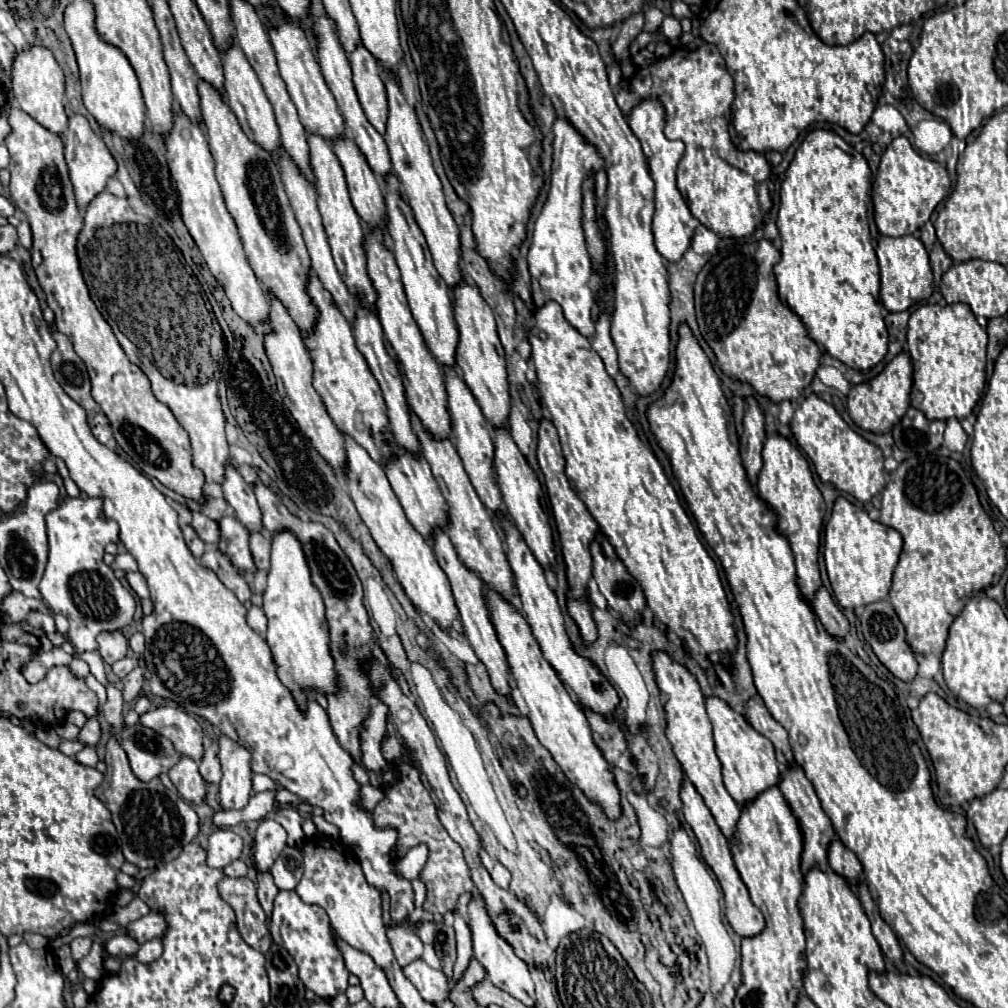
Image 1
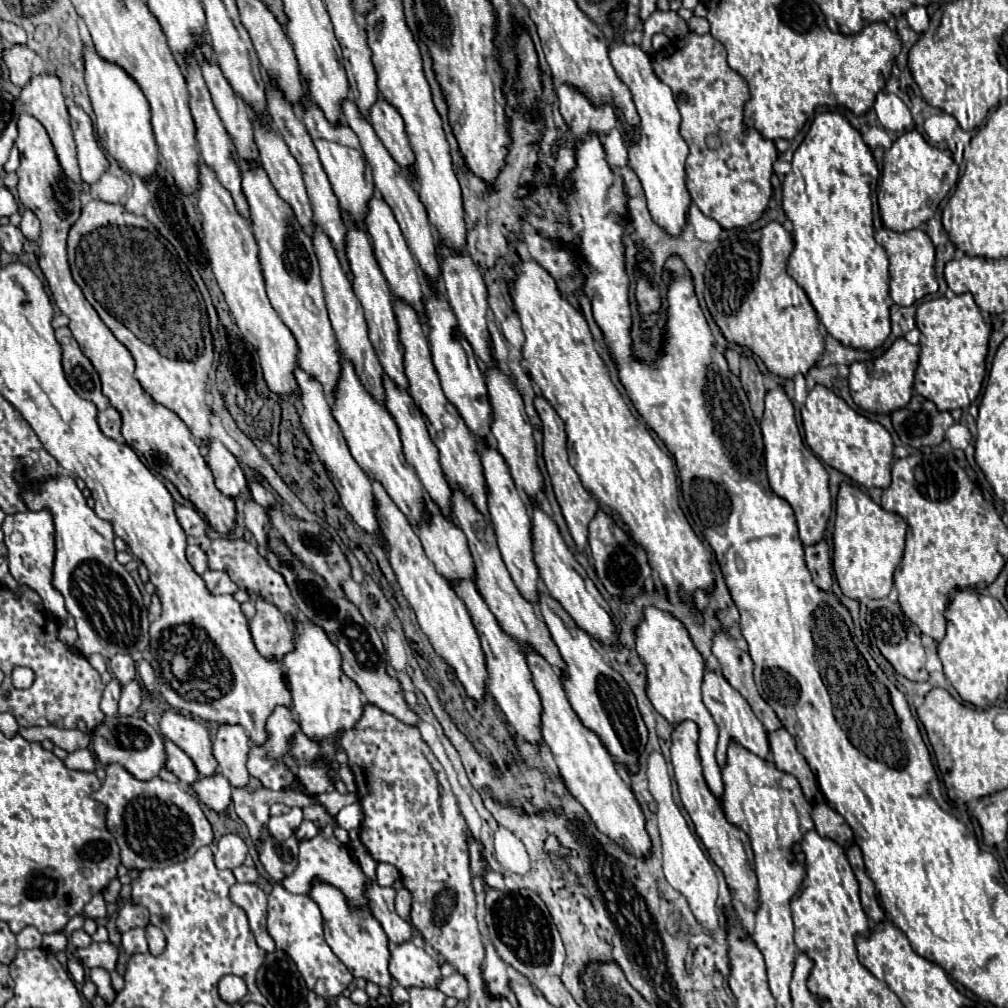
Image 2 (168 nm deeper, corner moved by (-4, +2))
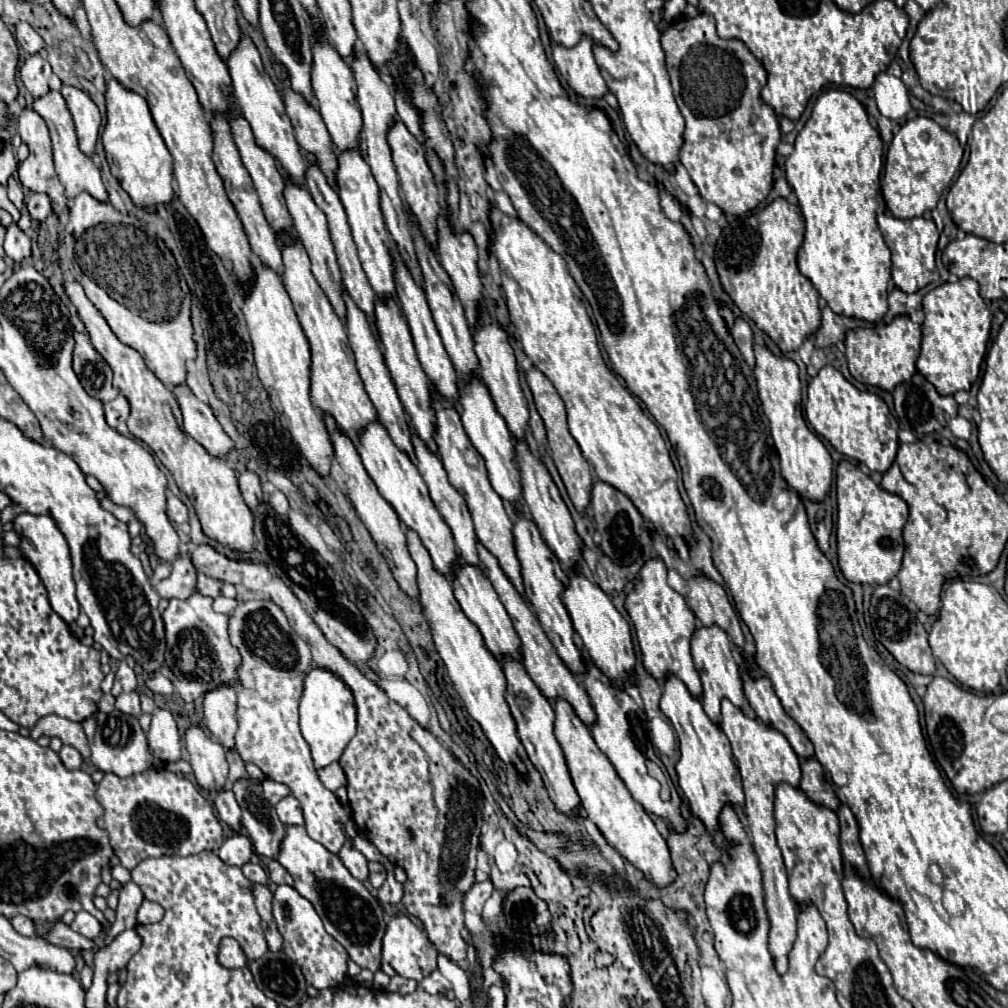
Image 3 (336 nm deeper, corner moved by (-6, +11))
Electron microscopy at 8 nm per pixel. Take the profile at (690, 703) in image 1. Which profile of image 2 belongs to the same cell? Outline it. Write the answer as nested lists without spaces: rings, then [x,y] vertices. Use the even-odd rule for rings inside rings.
[[[644,608],[644,622],[636,628],[636,652],[646,664],[648,698],[656,708],[656,712],[664,716],[672,726],[682,724],[684,720],[692,720],[698,724],[698,754],[702,760],[704,778],[712,794],[722,804],[724,782],[720,780],[720,766],[716,764],[718,732],[716,732],[716,722],[712,720],[710,712],[704,708],[700,696],[704,668],[706,668],[700,652],[694,648],[686,628],[676,618],[656,608]]]

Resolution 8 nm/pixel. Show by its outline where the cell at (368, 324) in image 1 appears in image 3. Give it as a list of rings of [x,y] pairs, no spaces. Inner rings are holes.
[[[412,431],[412,443],[414,443],[414,453],[416,453],[416,459],[418,459],[418,471],[422,475],[422,479],[426,481],[428,485],[428,491],[430,491],[430,497],[436,505],[436,509],[440,511],[440,515],[444,517],[444,521],[450,525],[452,529],[452,535],[454,535],[454,541],[456,541],[456,547],[460,551],[460,557],[466,565],[474,565],[474,567],[482,567],[480,563],[480,557],[478,557],[478,549],[476,549],[476,533],[474,533],[474,523],[472,523],[472,517],[468,513],[468,507],[466,507],[466,501],[464,497],[450,485],[448,481],[448,475],[444,471],[444,465],[440,461],[438,455],[430,453],[428,447],[418,439],[418,435]]]

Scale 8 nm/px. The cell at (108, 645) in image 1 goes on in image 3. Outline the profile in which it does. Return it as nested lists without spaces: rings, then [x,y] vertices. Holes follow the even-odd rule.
[[[122,661],[118,671],[116,671],[116,679],[114,679],[114,687],[112,687],[112,695],[118,697],[120,693],[130,693],[136,689],[136,675],[134,671]]]

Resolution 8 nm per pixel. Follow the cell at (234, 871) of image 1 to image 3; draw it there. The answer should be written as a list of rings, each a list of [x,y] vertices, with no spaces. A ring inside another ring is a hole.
[[[246,863],[246,865],[242,867],[242,871],[244,871],[246,879],[252,881],[252,883],[262,883],[262,885],[266,885],[266,881],[268,881],[268,875],[264,873],[262,865],[258,865],[258,863]]]

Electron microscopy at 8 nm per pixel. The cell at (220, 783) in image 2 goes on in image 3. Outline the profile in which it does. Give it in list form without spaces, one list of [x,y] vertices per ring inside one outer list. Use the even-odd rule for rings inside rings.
[[[220,791],[216,793],[214,797],[214,803],[216,803],[216,811],[218,815],[222,817],[222,821],[234,831],[234,833],[240,833],[242,831],[242,811],[232,795],[232,791]]]

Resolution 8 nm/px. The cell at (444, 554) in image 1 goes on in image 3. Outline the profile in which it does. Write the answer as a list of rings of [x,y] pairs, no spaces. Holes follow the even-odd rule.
[[[504,659],[502,667],[504,667],[506,681],[508,681],[508,697],[506,699],[512,709],[514,719],[516,719],[518,735],[520,735],[520,741],[522,741],[526,753],[528,753],[528,759],[532,761],[536,771],[542,775],[542,781],[546,785],[546,791],[548,791],[550,801],[554,803],[556,811],[564,813],[566,817],[574,817],[576,811],[580,809],[580,797],[572,785],[570,771],[568,771],[568,765],[564,759],[564,751],[554,735],[554,709],[546,701],[546,697],[538,691],[534,681],[526,675],[526,669],[522,667],[520,661]]]

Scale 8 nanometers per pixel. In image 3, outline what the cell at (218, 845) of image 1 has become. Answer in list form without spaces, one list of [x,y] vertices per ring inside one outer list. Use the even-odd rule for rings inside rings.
[[[234,835],[234,837],[230,837],[230,839],[224,841],[224,845],[218,851],[218,857],[226,865],[242,867],[252,857],[252,843],[250,843],[250,839],[246,835]]]

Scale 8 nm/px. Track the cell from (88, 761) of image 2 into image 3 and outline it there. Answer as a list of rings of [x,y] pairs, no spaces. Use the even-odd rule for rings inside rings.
[[[64,745],[64,747],[60,749],[58,757],[62,759],[64,767],[70,769],[70,771],[72,771],[72,769],[80,769],[80,765],[82,765],[82,757],[80,757],[80,753],[78,753],[74,747],[70,747],[70,745]]]

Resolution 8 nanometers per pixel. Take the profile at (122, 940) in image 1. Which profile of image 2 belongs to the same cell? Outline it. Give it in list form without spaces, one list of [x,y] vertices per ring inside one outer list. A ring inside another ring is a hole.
[[[108,940],[102,944],[92,942],[88,948],[84,948],[84,966],[88,968],[104,968],[108,970],[110,978],[112,978],[112,986],[118,992],[122,988],[122,976],[116,972],[116,960],[118,960],[118,948]]]

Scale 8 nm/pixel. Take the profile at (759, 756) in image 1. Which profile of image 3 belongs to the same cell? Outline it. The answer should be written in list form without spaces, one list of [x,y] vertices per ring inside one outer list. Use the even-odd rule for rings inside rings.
[[[698,625],[696,631],[692,633],[690,639],[690,651],[692,651],[692,659],[694,659],[694,667],[700,675],[702,681],[702,695],[700,695],[700,703],[706,711],[706,715],[714,721],[720,723],[720,701],[726,697],[730,699],[734,705],[738,705],[744,713],[748,713],[748,705],[746,705],[746,697],[742,695],[742,681],[740,681],[740,671],[738,671],[738,663],[732,657],[732,649],[730,649],[730,641],[728,635],[716,627],[716,625]]]

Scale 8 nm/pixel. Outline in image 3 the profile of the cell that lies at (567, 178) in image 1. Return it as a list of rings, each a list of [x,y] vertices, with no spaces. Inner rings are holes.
[[[582,35],[580,43],[574,47],[562,47],[560,43],[552,43],[552,57],[560,71],[560,75],[568,81],[568,85],[582,97],[604,97],[608,91],[600,69],[592,55],[594,41],[588,35]]]

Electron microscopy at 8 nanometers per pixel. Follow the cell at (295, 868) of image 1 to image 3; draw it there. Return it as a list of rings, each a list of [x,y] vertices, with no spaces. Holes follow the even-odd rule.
[[[238,779],[230,785],[230,789],[242,809],[242,825],[248,831],[256,853],[264,857],[276,857],[284,837],[284,825],[274,807],[262,799],[260,783]]]

